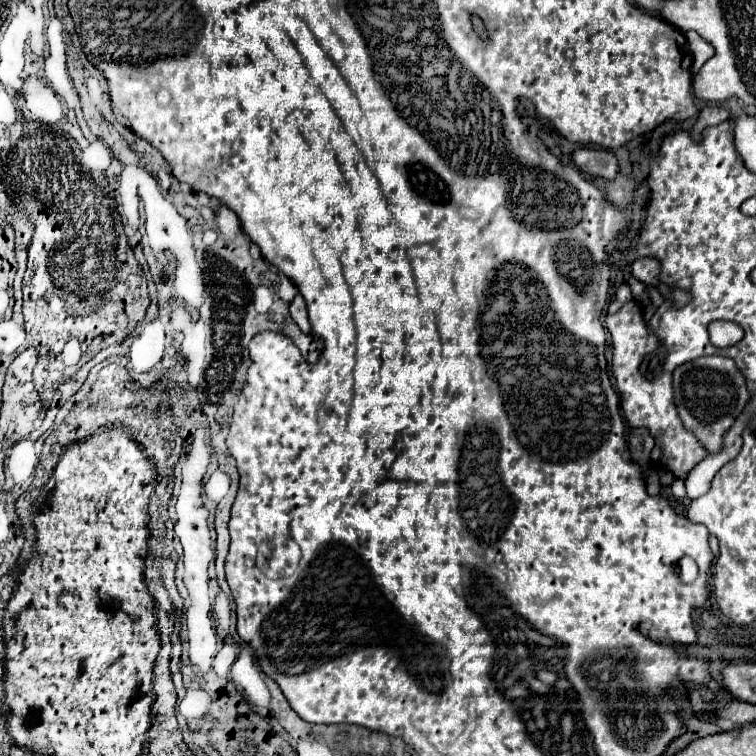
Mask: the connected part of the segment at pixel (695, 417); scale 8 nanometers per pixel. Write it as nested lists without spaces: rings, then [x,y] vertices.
[[[709,355],[695,361],[683,363],[673,371],[673,393],[679,419],[685,423],[685,429],[691,431],[707,453],[715,455],[723,447],[723,435],[731,429],[735,419],[741,415],[743,407],[749,401],[747,379],[741,375],[739,367],[729,357]]]

